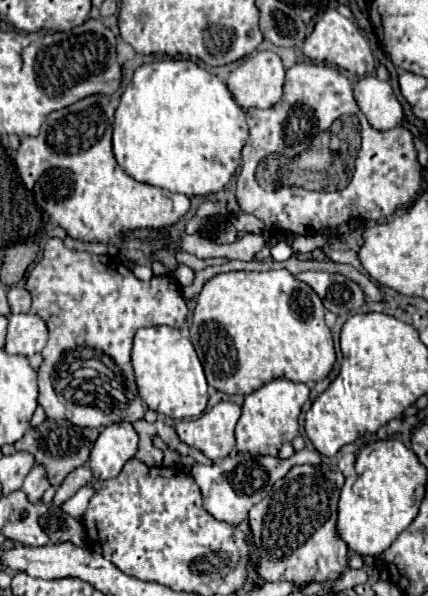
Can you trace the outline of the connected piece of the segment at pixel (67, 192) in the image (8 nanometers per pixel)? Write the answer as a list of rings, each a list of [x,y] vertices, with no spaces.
[[[92,95],[66,109],[48,115],[48,119],[40,129],[40,135],[22,137],[16,155],[18,173],[28,191],[34,193],[38,207],[48,215],[48,219],[54,225],[66,229],[66,233],[78,241],[118,245],[126,231],[142,227],[148,229],[168,227],[180,221],[190,211],[190,199],[186,195],[138,183],[118,167],[112,153],[112,123],[114,123],[114,107],[110,105],[110,99],[106,99],[104,95]]]

